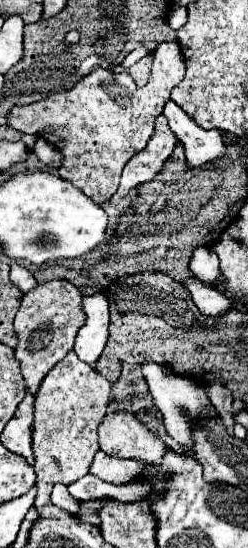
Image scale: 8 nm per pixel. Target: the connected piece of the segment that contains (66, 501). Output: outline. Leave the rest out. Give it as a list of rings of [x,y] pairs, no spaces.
[[[61,483],[53,487],[51,501],[54,505],[60,507],[60,509],[66,509],[72,515],[78,515],[80,513],[80,507],[82,507],[82,501],[74,499],[68,492],[67,486]]]

